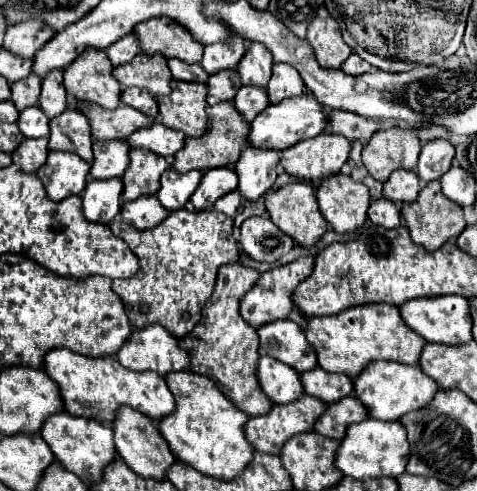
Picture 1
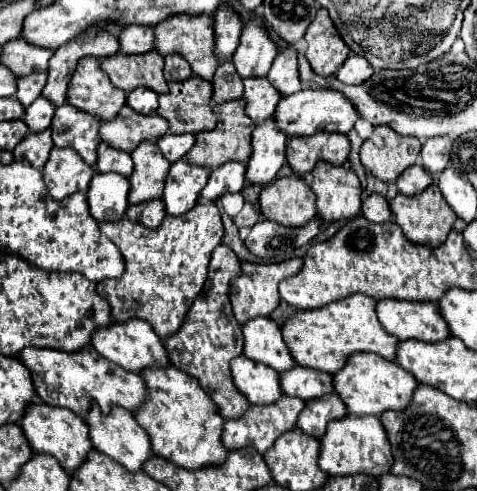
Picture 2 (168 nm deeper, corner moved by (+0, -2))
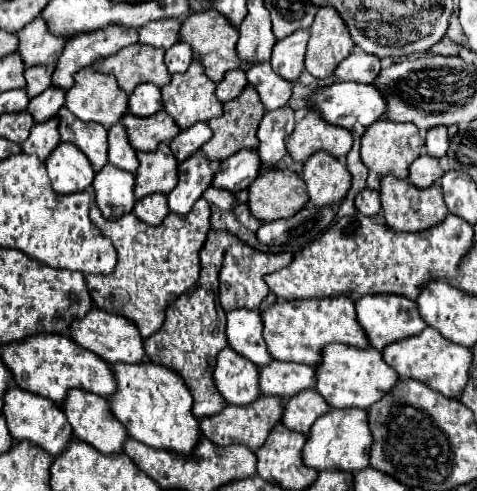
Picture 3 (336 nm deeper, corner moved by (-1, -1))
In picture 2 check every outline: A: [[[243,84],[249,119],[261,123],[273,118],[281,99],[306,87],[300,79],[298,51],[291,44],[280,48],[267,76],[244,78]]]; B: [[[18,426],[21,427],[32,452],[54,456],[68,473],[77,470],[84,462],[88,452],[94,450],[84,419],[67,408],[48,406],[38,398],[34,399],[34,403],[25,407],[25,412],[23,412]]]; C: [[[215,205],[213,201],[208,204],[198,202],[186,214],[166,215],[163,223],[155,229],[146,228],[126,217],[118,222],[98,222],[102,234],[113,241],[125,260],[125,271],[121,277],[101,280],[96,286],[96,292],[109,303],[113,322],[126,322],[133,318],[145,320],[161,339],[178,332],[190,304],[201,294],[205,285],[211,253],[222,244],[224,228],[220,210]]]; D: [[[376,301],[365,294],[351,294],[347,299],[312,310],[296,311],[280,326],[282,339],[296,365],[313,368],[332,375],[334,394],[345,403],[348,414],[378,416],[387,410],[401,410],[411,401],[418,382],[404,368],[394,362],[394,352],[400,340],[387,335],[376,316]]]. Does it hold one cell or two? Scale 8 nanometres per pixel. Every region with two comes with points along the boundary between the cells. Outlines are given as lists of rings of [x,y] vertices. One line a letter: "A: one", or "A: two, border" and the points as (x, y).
A: two, border (265, 77), (275, 87), (283, 97)
B: one
C: one
D: two, border (393, 360), (371, 352), (353, 352), (332, 375)

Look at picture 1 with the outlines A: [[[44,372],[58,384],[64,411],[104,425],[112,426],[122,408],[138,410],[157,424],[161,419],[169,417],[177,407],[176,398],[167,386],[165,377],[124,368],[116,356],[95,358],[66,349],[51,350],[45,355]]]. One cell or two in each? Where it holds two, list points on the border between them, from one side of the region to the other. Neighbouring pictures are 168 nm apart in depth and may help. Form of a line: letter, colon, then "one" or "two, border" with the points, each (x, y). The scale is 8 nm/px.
A: one

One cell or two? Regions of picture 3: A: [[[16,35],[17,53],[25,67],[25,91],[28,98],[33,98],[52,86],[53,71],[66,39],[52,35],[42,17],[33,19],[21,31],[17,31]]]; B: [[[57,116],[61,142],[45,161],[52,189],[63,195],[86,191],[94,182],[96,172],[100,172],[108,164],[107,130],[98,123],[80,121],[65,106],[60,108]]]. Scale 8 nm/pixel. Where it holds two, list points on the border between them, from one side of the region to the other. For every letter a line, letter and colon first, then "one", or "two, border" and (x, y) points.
A: two, border (54, 66), (39, 63), (25, 68)
B: two, border (61, 142), (68, 141), (73, 143), (97, 171)

